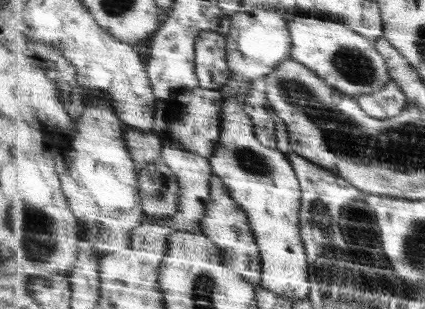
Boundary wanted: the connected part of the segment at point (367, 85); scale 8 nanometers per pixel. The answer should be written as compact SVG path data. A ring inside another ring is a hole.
M297 16L297 19L290 20L290 30L294 38L292 58L304 63L343 93L355 97L375 93L393 80L376 41L343 21L331 17Z

